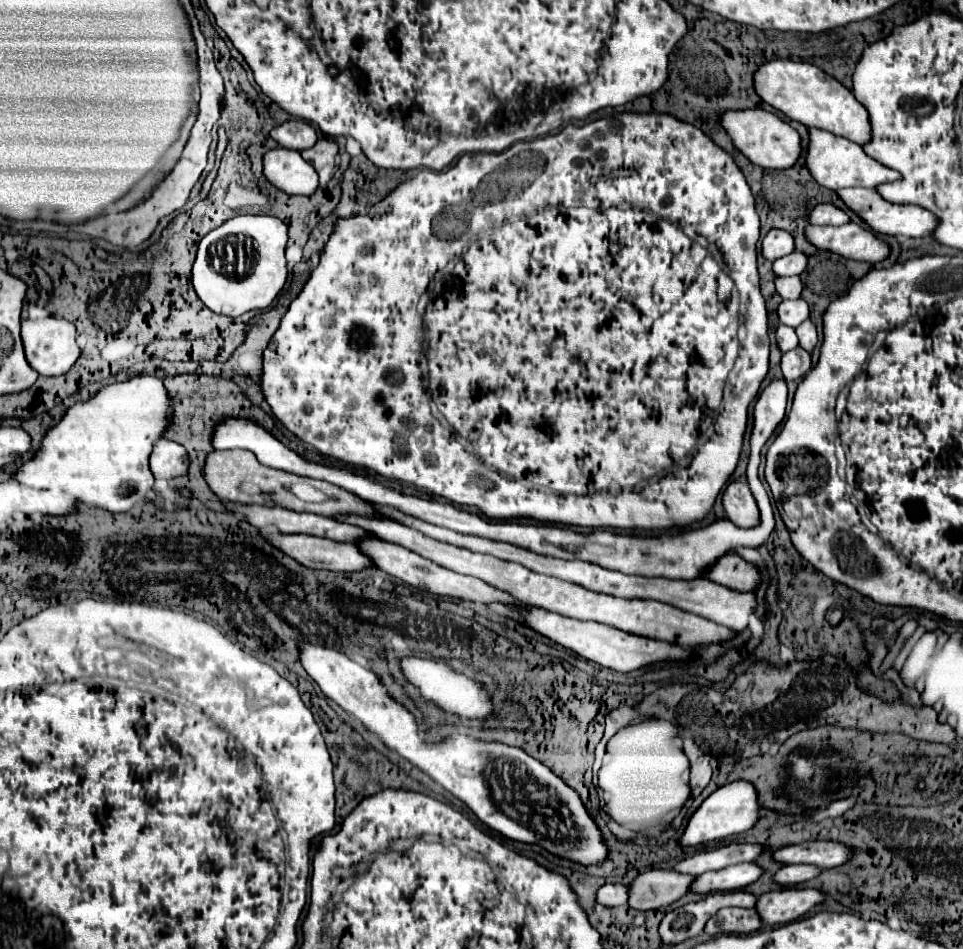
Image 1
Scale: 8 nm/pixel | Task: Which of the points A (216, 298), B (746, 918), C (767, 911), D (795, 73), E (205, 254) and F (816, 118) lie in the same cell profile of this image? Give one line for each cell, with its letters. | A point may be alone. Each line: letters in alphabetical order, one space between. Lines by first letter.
A E
B
C
D F

